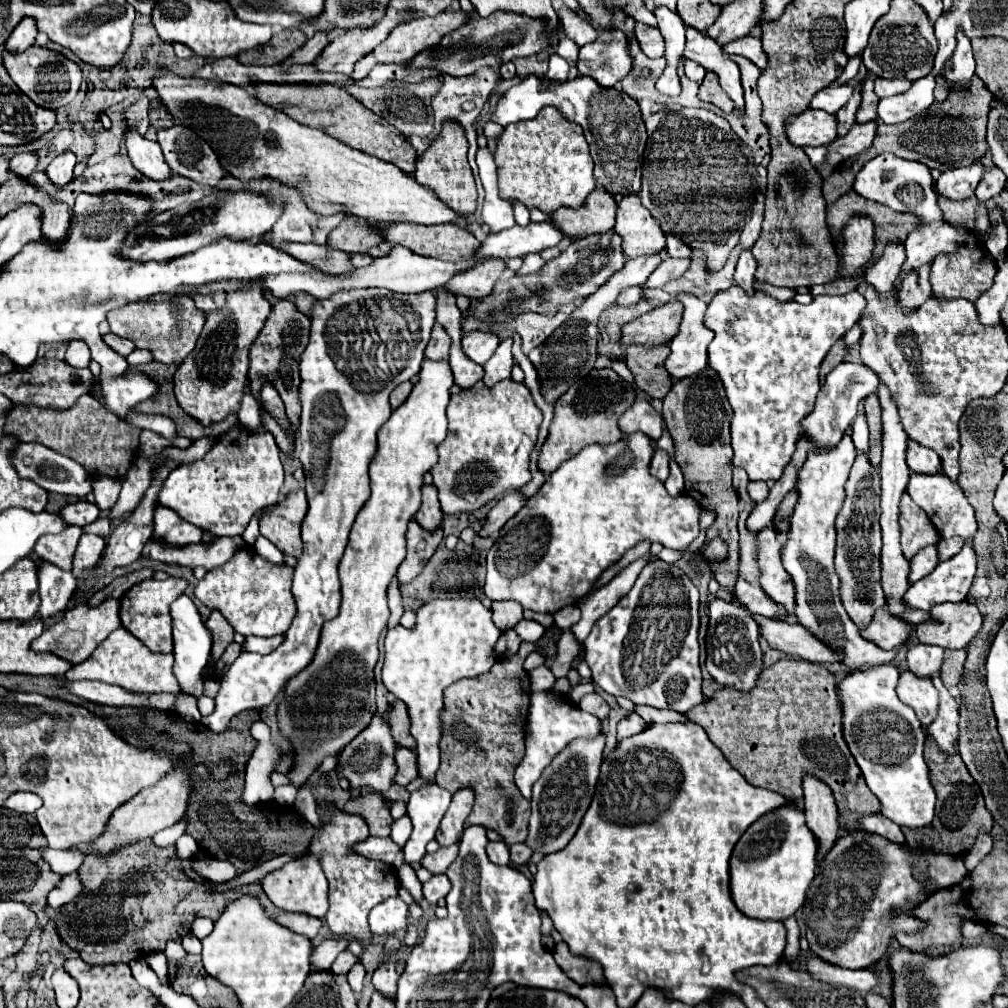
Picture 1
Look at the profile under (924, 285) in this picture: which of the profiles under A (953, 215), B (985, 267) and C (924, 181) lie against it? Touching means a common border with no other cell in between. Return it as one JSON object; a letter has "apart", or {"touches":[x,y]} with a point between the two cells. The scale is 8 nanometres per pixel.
{"A":"apart","B":{"touches":[930,280]},"C":{"touches":[916,269]}}

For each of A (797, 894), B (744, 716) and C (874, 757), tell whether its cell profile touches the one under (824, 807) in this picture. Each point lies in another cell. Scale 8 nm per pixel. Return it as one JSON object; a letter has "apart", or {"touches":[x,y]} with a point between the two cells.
{"A":{"touches":[813,834]},"B":{"touches":[829,788]},"C":"apart"}

